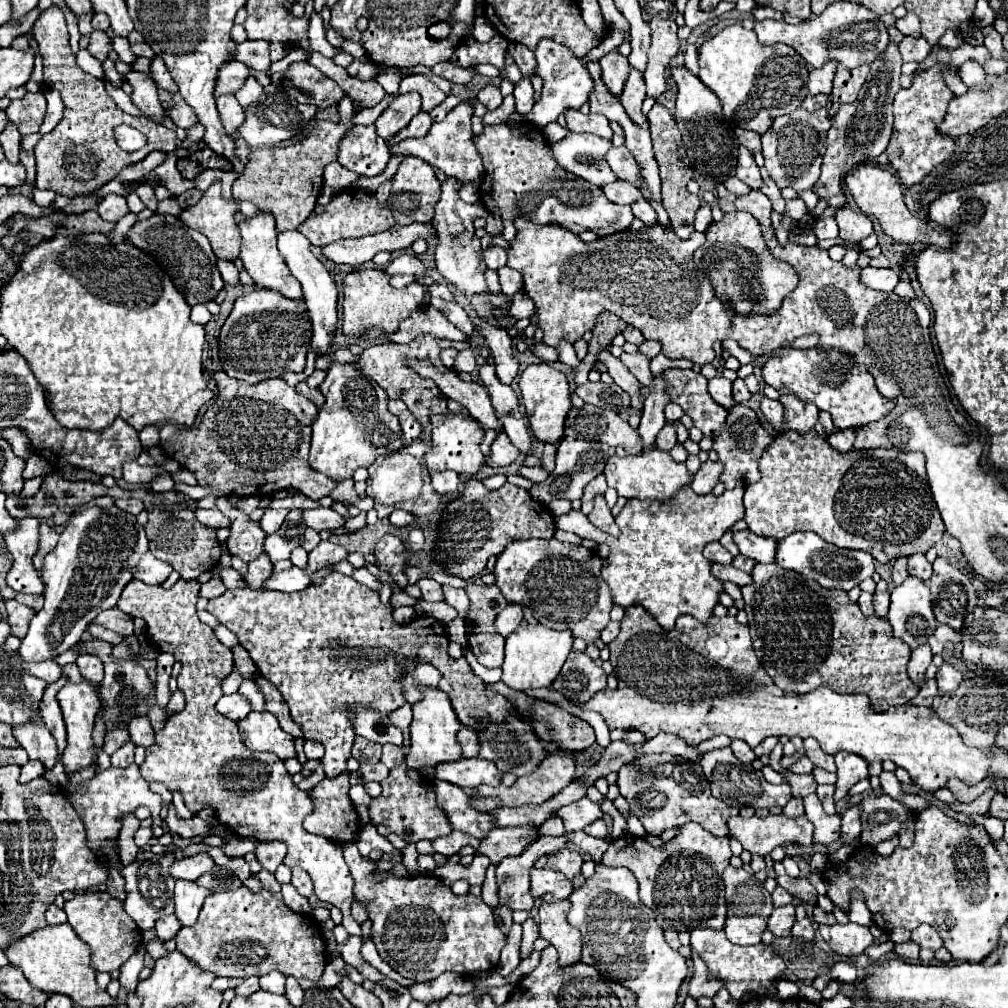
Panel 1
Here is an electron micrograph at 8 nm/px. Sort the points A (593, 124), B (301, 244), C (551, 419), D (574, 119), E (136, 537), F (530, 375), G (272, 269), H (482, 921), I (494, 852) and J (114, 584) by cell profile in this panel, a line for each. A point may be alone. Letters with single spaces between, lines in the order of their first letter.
A D
B
C F
E J
G
H
I

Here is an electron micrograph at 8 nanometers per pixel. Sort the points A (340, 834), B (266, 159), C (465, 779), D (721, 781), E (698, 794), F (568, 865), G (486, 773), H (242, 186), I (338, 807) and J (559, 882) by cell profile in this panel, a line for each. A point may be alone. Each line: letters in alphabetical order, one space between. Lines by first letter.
A I
B H
C G
D
E
F
J

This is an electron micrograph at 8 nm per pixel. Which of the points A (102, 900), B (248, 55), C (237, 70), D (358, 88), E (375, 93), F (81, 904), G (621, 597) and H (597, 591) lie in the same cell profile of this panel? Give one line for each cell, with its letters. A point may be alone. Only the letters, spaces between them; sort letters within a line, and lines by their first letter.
A F
B
C
D E
G
H

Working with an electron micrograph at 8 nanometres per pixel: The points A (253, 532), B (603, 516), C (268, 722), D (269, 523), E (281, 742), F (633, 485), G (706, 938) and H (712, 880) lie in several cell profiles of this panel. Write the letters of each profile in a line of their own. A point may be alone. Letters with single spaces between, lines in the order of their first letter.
A
B
C E
D
F
G
H

